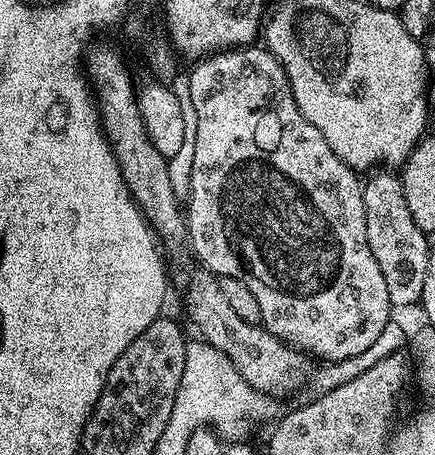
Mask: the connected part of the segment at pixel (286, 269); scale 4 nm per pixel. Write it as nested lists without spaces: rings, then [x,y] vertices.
[[[246,46],[244,48],[234,48],[227,52],[214,54],[206,59],[196,61],[192,65],[193,68],[189,72],[189,100],[187,96],[187,104],[191,109],[191,116],[195,121],[195,158],[191,158],[191,186],[187,197],[187,221],[188,221],[188,247],[193,247],[193,252],[197,255],[196,263],[204,268],[206,272],[212,272],[214,276],[220,278],[239,278],[247,286],[247,290],[251,290],[251,294],[255,294],[255,302],[259,302],[259,314],[261,315],[261,324],[275,338],[282,340],[284,344],[290,344],[292,348],[296,348],[299,352],[304,352],[310,358],[318,356],[321,362],[336,362],[346,360],[347,358],[355,358],[355,354],[363,354],[363,350],[369,349],[375,338],[379,338],[379,334],[383,334],[383,326],[387,326],[391,322],[391,305],[387,298],[387,282],[383,282],[383,270],[379,270],[379,262],[375,262],[375,254],[371,254],[371,246],[367,246],[367,218],[365,217],[365,207],[363,206],[363,198],[361,197],[362,181],[359,179],[358,173],[354,169],[348,168],[342,160],[335,154],[335,150],[331,150],[331,146],[327,146],[327,138],[323,138],[323,134],[319,134],[319,130],[315,130],[315,126],[311,126],[311,122],[307,122],[307,118],[303,118],[303,114],[299,110],[299,106],[295,102],[295,98],[291,94],[291,86],[287,74],[283,70],[283,66],[264,46]]]

